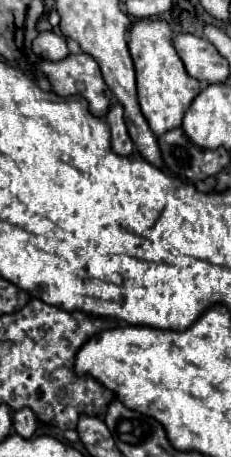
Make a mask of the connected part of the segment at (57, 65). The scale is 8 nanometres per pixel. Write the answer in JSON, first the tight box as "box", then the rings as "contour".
{"box":[39,53,111,117],"contour":[[[79,53],[79,55],[69,55],[65,57],[63,61],[41,61],[39,63],[39,69],[49,77],[51,85],[53,85],[53,91],[57,95],[81,95],[87,99],[89,103],[89,109],[95,117],[105,117],[105,113],[109,111],[111,107],[111,91],[109,87],[105,85],[103,77],[101,77],[101,71],[99,71],[99,65],[85,53]]]}

